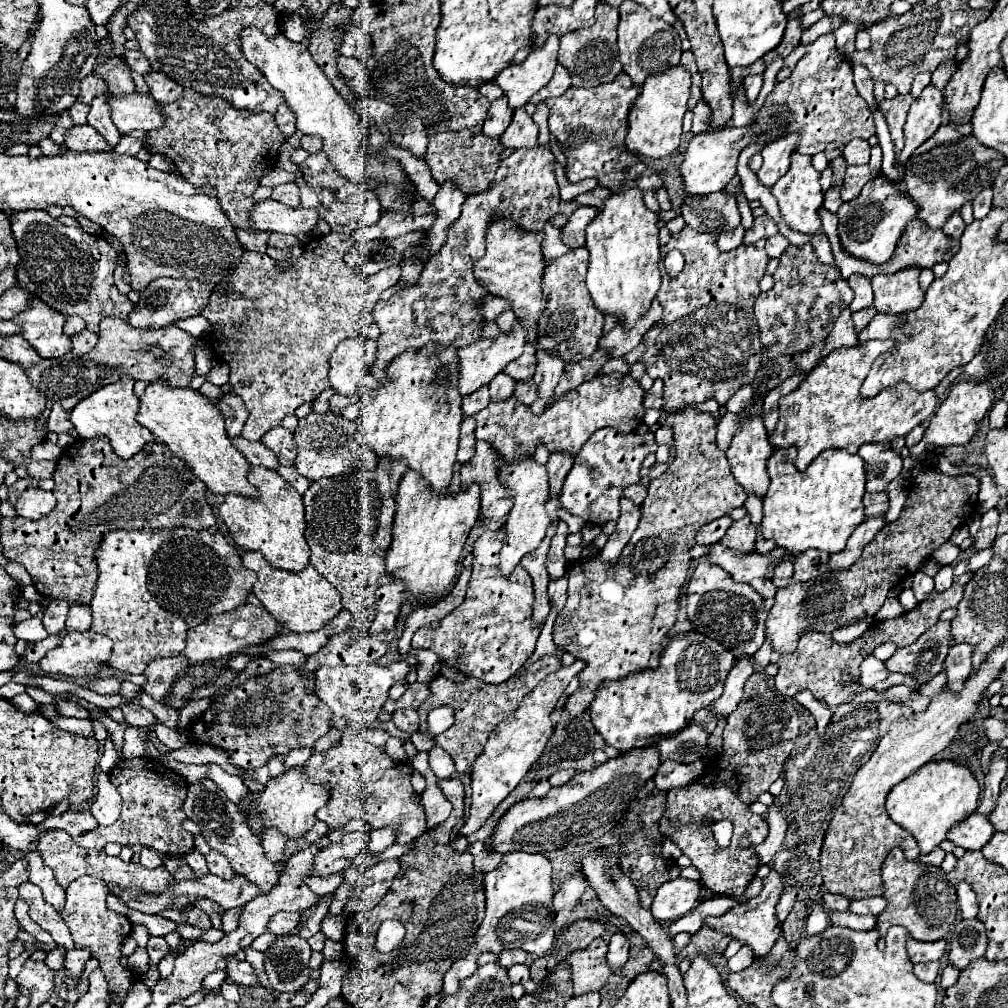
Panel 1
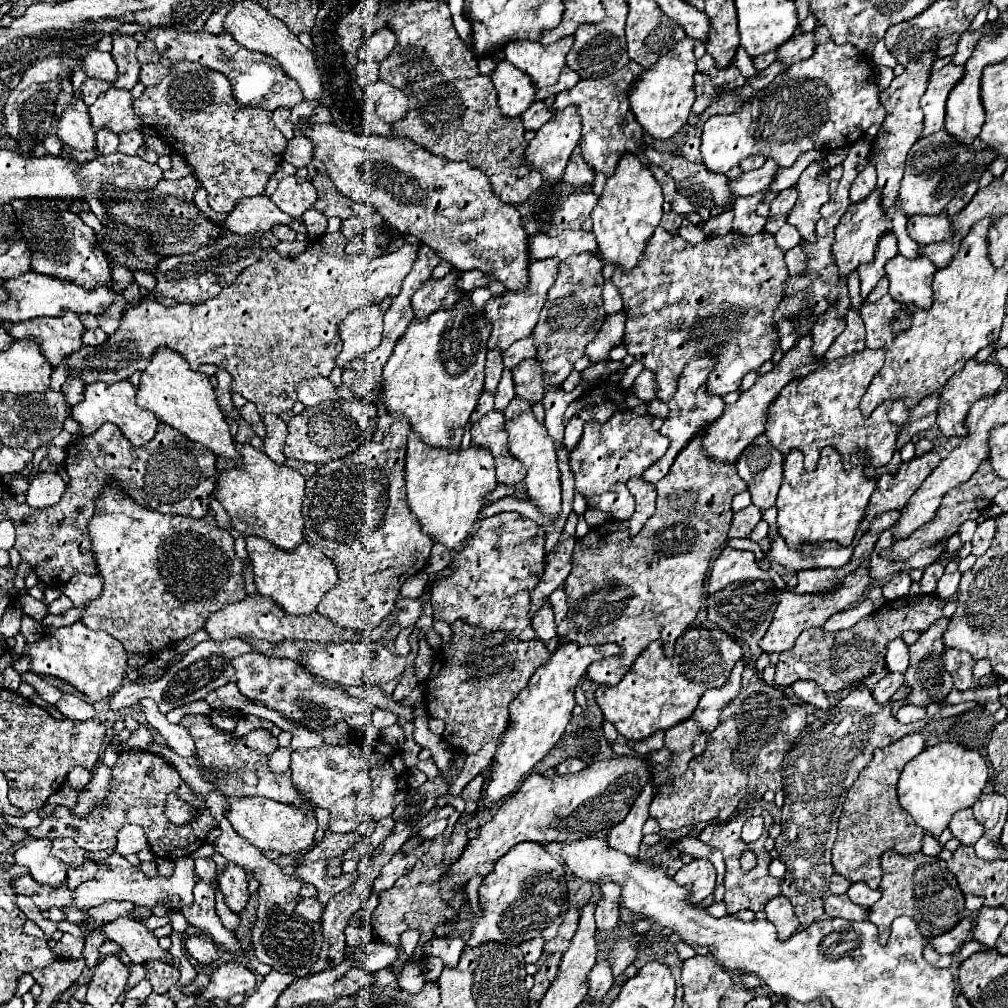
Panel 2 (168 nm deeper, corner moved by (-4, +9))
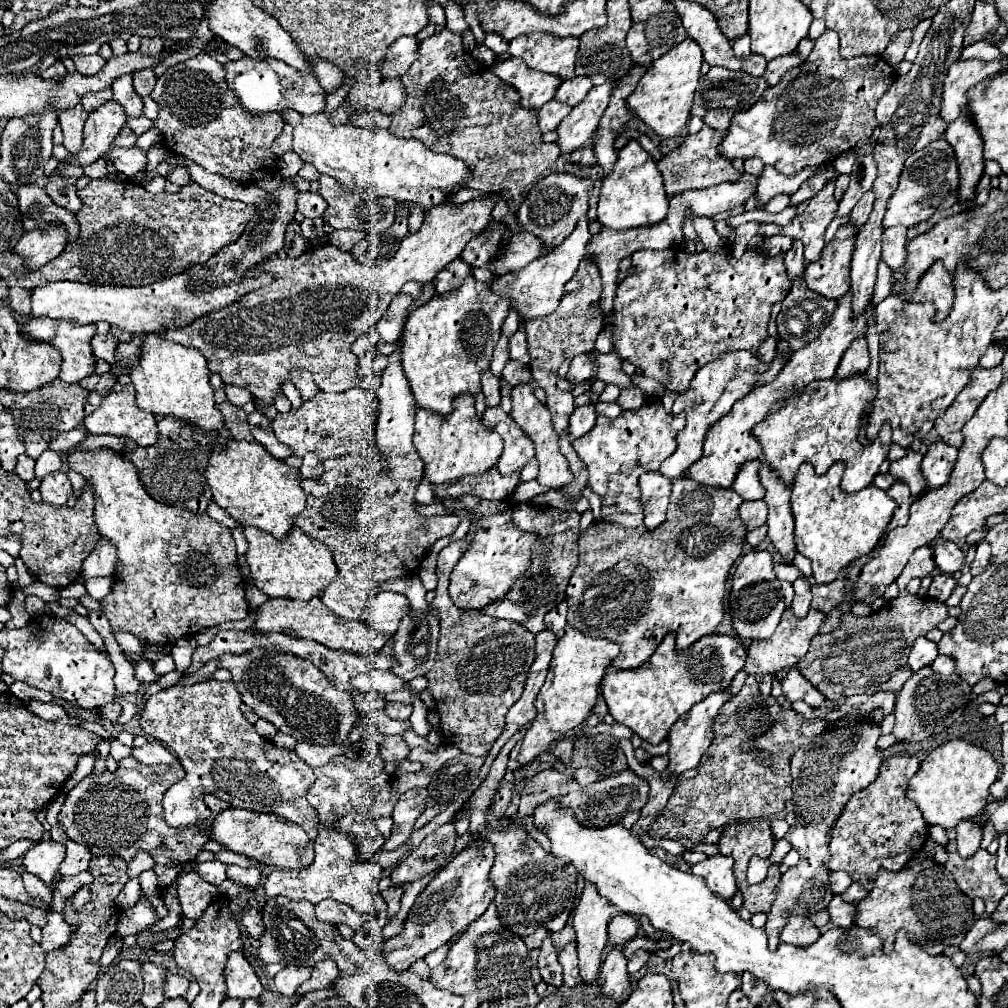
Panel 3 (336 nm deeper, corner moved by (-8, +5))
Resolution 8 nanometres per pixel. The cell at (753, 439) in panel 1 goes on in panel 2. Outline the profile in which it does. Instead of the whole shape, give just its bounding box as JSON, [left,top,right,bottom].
[736,435,784,511]

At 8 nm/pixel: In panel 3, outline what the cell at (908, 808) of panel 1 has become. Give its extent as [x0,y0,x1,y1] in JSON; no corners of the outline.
[906,739,998,831]

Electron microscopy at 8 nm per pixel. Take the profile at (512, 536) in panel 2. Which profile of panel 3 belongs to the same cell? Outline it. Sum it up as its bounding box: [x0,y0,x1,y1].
[448,495,546,611]

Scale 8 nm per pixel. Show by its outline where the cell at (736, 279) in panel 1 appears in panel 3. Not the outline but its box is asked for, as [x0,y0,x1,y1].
[614,245,792,393]

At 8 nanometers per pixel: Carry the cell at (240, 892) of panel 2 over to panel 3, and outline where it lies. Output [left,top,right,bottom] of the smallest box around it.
[242,905,264,937]

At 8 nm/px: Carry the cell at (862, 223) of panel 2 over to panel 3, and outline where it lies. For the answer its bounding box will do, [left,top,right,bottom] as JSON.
[804,221,858,299]

